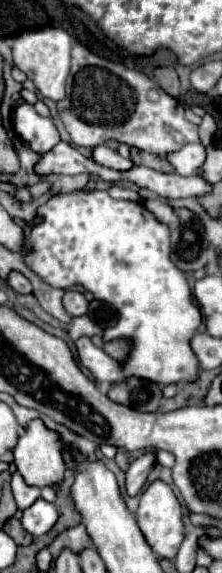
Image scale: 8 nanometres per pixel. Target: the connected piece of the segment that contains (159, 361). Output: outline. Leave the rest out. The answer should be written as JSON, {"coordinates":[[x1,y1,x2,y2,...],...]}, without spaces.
{"coordinates":[[73,190,73,192,65,192,65,194,53,194,45,204,41,204,41,206,37,208,37,220,41,220,41,222,37,222,37,224,31,228,29,236,25,238,23,262,25,262,43,282,47,282,49,286,53,286,53,288,63,288,63,290,65,290,65,288,71,288,73,284,81,284,81,286,83,286,85,290,89,290,97,300,103,300,103,302,107,302,107,304,113,304,113,306,119,310,119,314,121,314,121,318,118,319,115,326,104,329,103,340,105,340,105,342,111,342,111,340,117,340,117,338,127,340,127,342,129,342,129,356,127,356,127,360,125,360,125,362,117,362,115,358,111,358,111,356,109,356,107,352,103,352,101,348,81,348,81,344,79,344,79,340,77,340,75,346,77,346,81,364,83,364,85,368,89,368,91,374,93,374,99,382,111,382,111,384,117,384,117,382,121,382,121,380,125,380,125,378,129,378,129,376,145,378,145,380,151,380,151,382,155,382,155,384,159,384,159,386,167,386,167,384,171,384,171,382,189,382,189,380,195,380,197,374,199,374,199,360,197,360,197,356,193,354,193,350,191,350,191,346,189,346,189,340,191,340,191,336,197,332,197,328,199,328,199,324,201,324,201,312,199,312,197,303,192,295,192,290,189,284,187,284,185,272,179,272,179,268,175,268,175,264,171,262,171,256,169,256,169,252,171,252,169,228,165,226,165,224,159,224,159,220,155,220,155,216,153,216,143,204,139,204,139,202,127,202,127,200,115,200,115,198,111,198,105,190,91,190,91,192]]}

